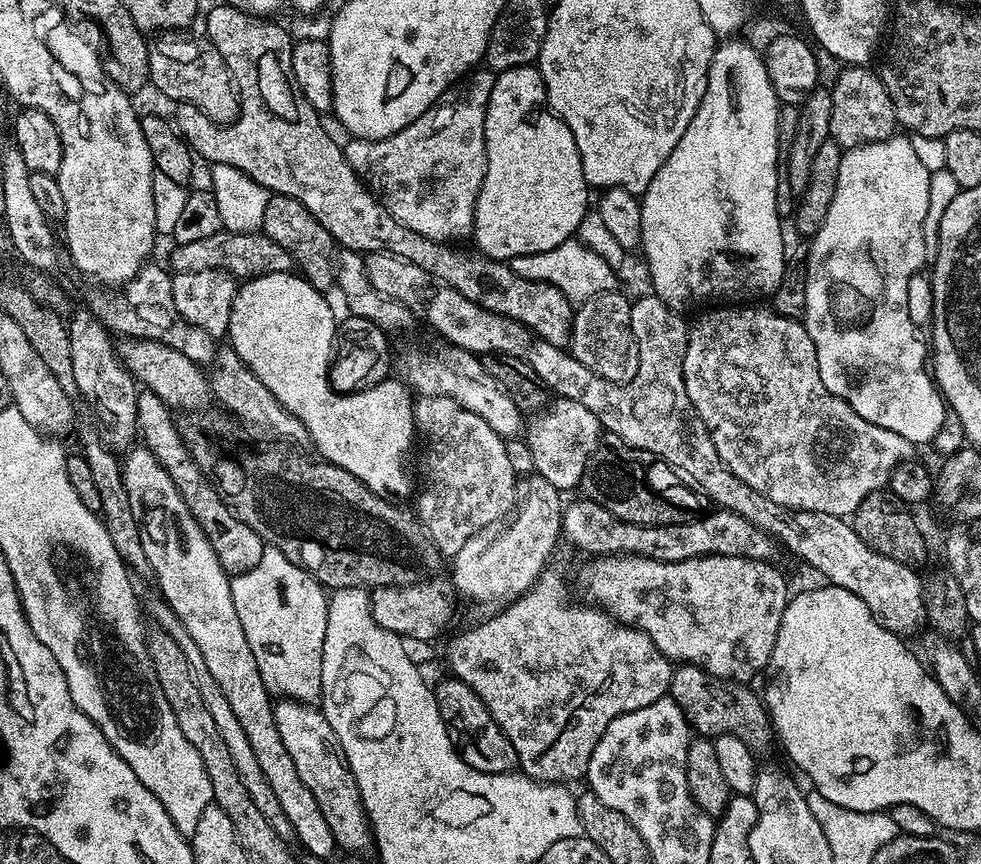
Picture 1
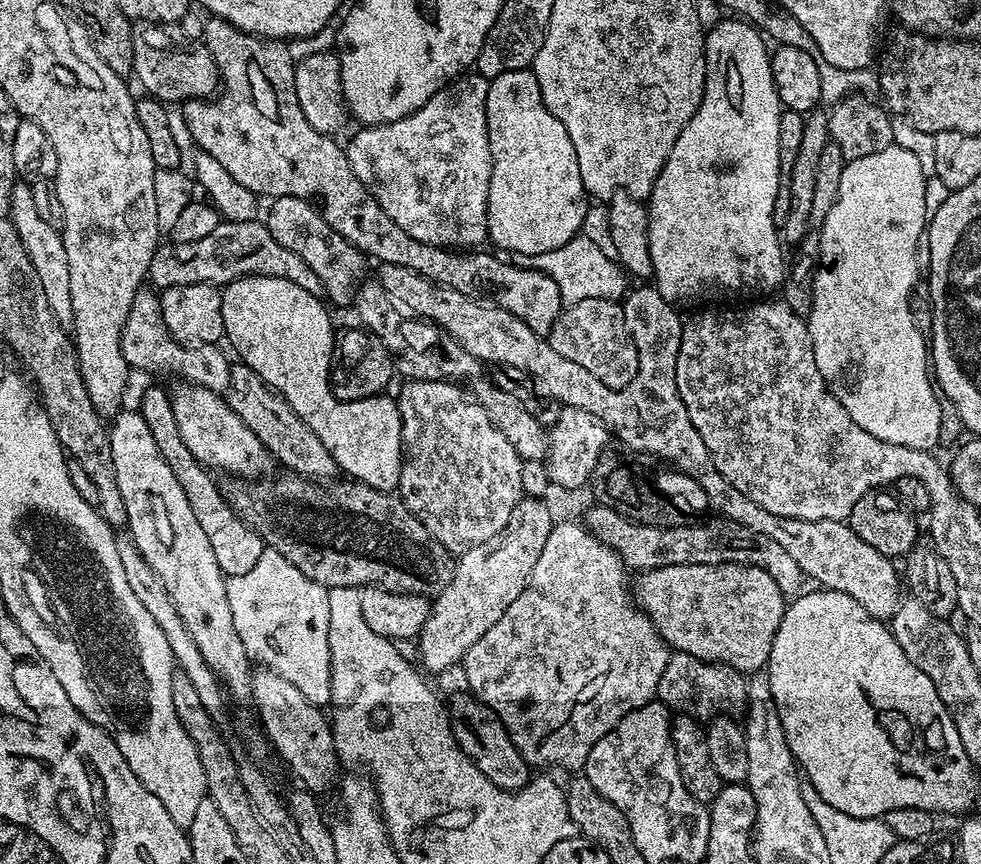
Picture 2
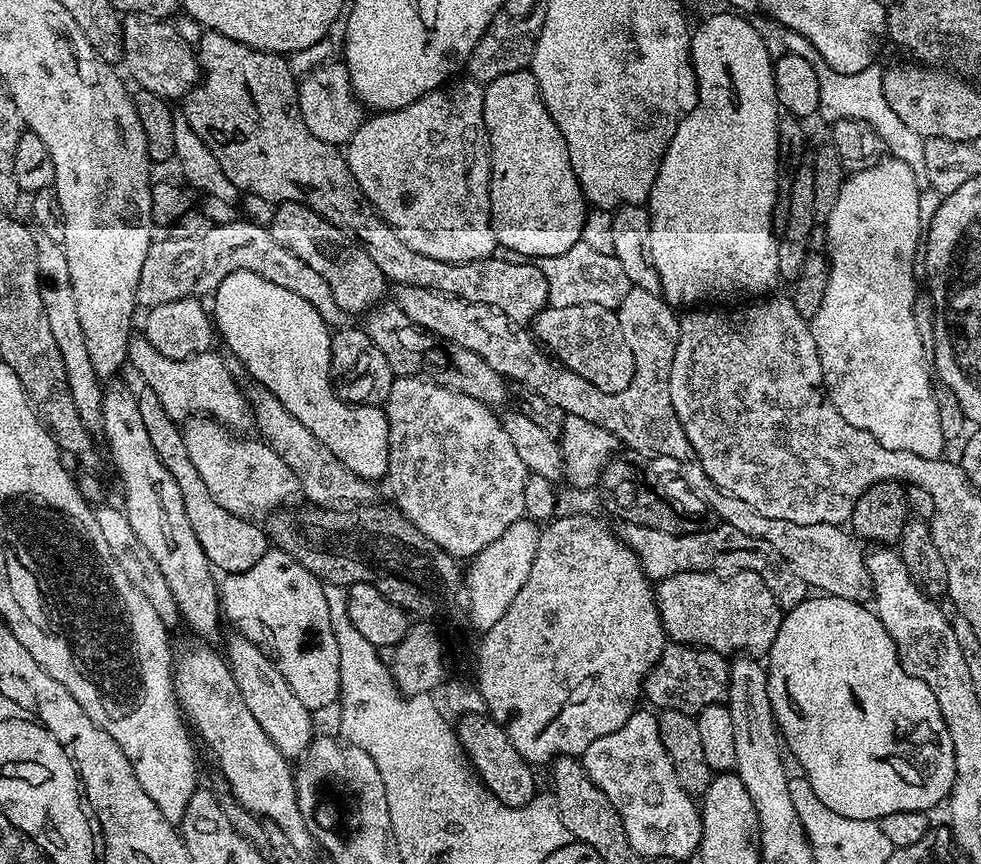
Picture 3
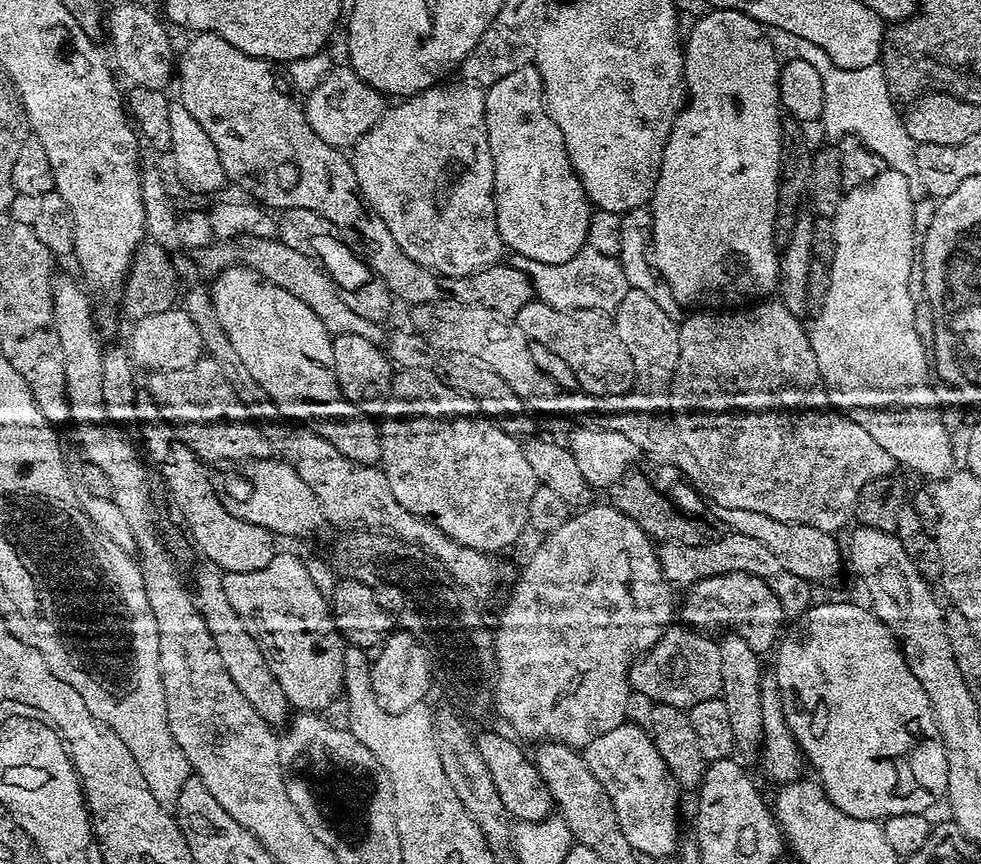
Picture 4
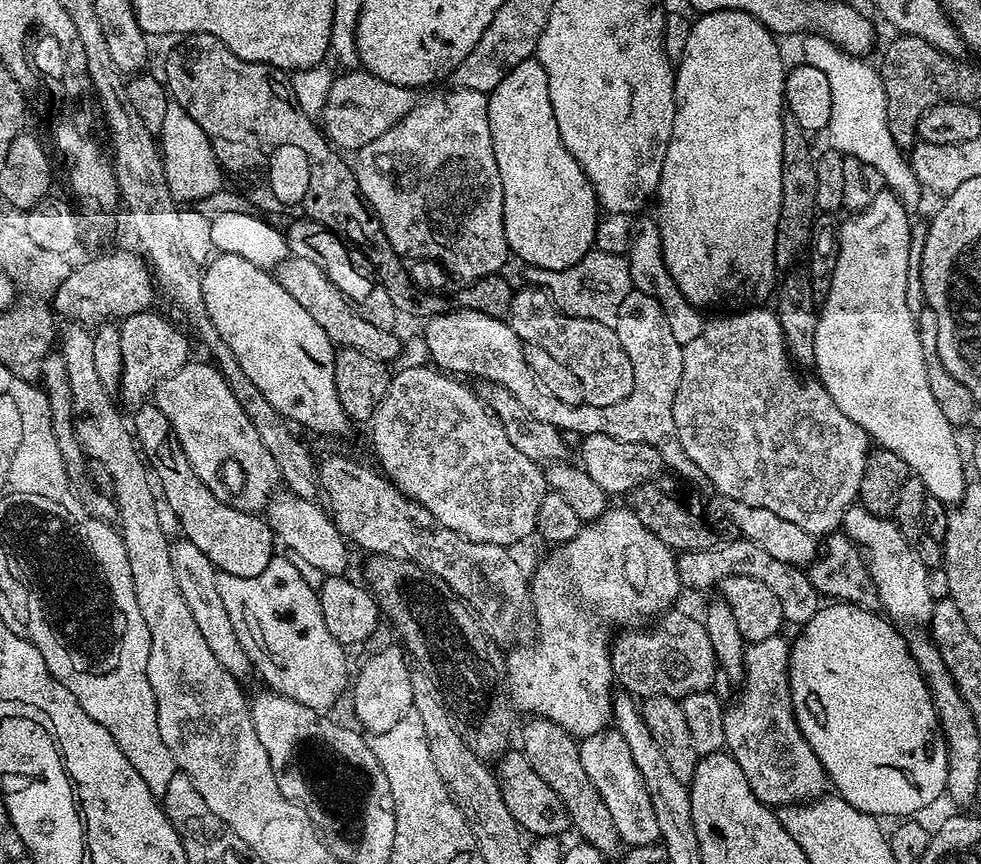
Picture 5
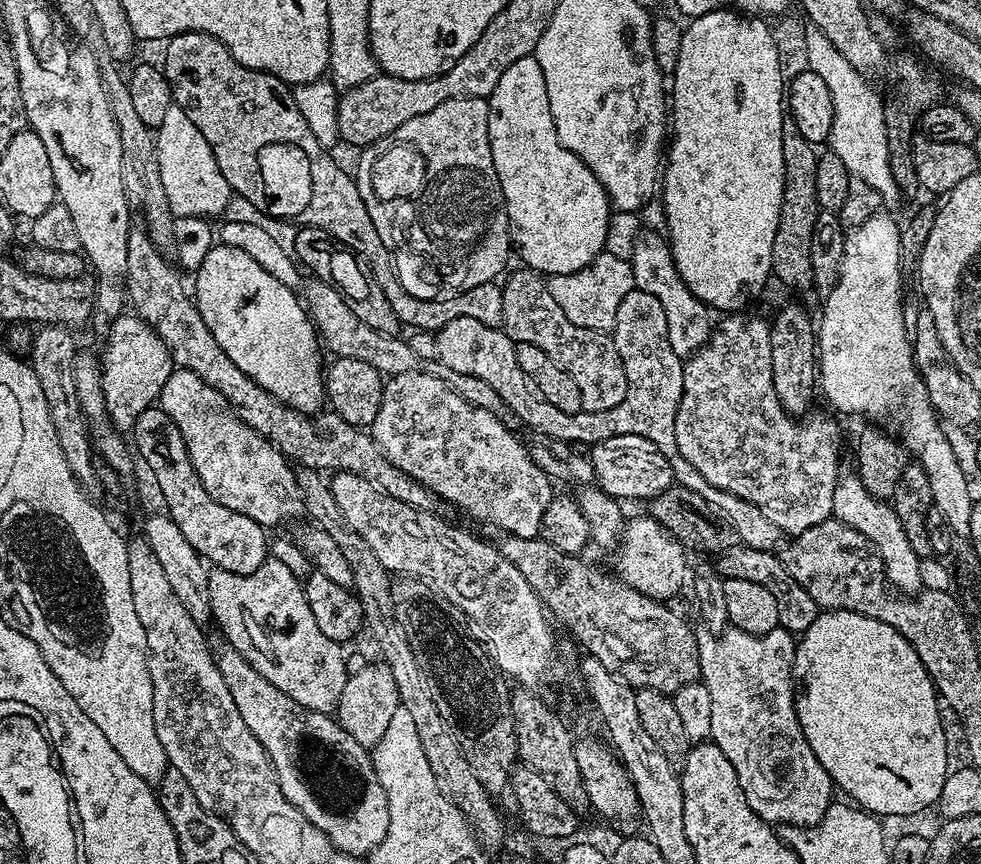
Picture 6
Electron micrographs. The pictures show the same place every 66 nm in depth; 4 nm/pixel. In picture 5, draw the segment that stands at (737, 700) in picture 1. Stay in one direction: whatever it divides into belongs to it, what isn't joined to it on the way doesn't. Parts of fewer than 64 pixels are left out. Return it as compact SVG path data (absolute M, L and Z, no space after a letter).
M676 611L663 613L655 623L648 626L653 628L624 630L611 641L612 674L615 683L629 696L683 698L709 691L716 676L718 680L718 665L714 646L710 646L710 634L706 634L703 623L697 617L695 620L684 612Z

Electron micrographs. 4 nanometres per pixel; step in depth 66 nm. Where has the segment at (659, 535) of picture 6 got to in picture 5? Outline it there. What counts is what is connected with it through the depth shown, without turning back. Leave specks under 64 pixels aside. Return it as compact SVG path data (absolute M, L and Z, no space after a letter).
M624 506L624 508L609 507L608 511L602 513L597 520L581 526L578 534L574 534L574 538L570 538L570 542L557 544L551 551L552 553L537 566L536 573L531 573L530 576L530 616L536 619L536 641L533 644L520 644L509 654L506 695L511 707L517 713L529 712L527 714L529 717L549 720L560 726L564 732L569 732L571 736L583 738L605 731L612 720L612 697L614 695L612 654L610 651L610 637L613 635L612 628L616 628L615 630L628 630L633 626L643 625L645 622L651 621L653 618L669 611L675 605L672 603L679 598L680 592L682 593L682 585L676 569L677 553L668 548L666 542L662 542L662 538L650 534L650 530L646 526L642 526L640 519L632 513L631 507L628 506Z

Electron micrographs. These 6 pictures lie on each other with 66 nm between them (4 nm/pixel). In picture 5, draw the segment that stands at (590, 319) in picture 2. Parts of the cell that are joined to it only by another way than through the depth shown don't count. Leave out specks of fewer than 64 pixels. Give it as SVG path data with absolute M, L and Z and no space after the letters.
M527 287L521 292L520 289L513 291L512 301L506 313L506 319L514 334L518 334L518 338L524 341L525 345L532 347L533 344L534 347L541 348L550 359L557 360L580 383L580 388L584 391L583 403L606 407L622 402L635 385L636 366L632 365L630 358L626 356L615 327L612 324L568 316L552 303L552 299L543 288Z

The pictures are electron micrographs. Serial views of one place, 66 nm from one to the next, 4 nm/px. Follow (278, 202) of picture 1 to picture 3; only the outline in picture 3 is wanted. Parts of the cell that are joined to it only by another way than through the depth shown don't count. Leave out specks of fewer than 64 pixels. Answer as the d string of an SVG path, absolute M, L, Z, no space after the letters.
M293 200L277 204L271 210L270 231L274 242L278 242L278 246L286 246L290 254L302 258L310 270L318 270L318 274L326 278L326 286L330 286L330 291L334 293L334 302L338 302L349 317L359 312L367 314L385 299L386 281L382 270L378 270L374 258L370 258L370 254L366 254L359 244L349 240L341 228L333 226L307 204Z

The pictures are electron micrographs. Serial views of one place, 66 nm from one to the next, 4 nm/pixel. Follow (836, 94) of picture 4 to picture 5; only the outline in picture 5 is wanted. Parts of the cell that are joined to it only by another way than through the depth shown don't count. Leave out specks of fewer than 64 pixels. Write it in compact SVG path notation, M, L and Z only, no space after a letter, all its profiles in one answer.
M808 34L803 37L800 44L800 52L803 63L815 66L822 70L830 81L830 122L826 129L826 137L830 143L831 151L839 152L844 156L858 158L864 164L873 167L884 179L885 185L890 189L893 196L908 198L912 191L917 191L916 176L912 173L912 165L906 159L905 153L890 138L890 126L886 122L886 90L882 86L882 78L875 67L867 64L867 59L851 56L848 52L824 36Z

